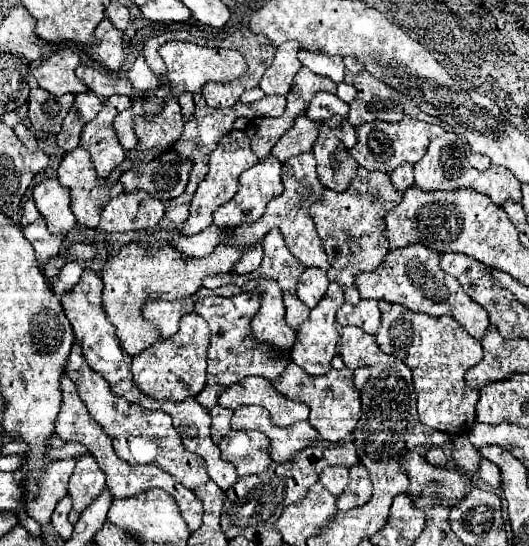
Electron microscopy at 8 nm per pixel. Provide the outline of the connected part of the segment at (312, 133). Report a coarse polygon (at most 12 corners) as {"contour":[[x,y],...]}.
{"contour":[[305,114],[271,152],[287,160],[309,152],[318,137],[319,122]]}

